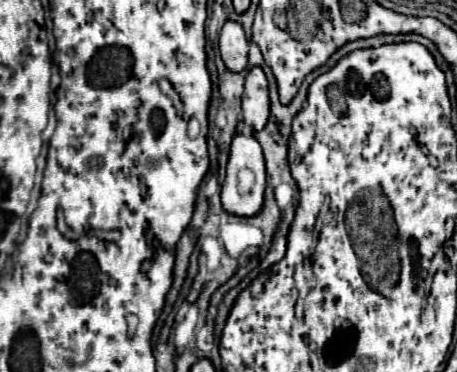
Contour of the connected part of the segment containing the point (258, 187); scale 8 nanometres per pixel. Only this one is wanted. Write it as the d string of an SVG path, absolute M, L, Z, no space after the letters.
M238 133L232 139L230 155L228 155L228 167L226 167L226 179L222 183L222 205L228 213L250 217L256 215L262 207L264 199L264 183L266 183L266 169L264 169L264 157L260 143L250 133Z

